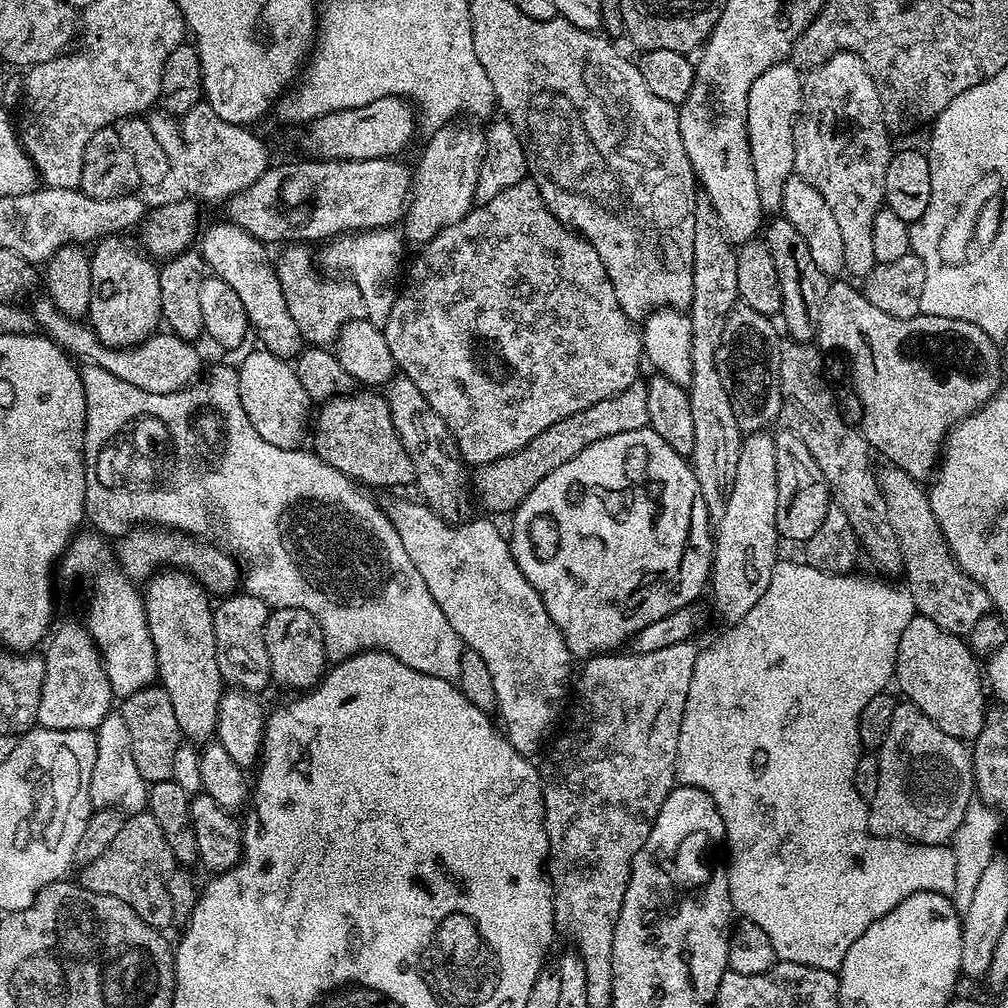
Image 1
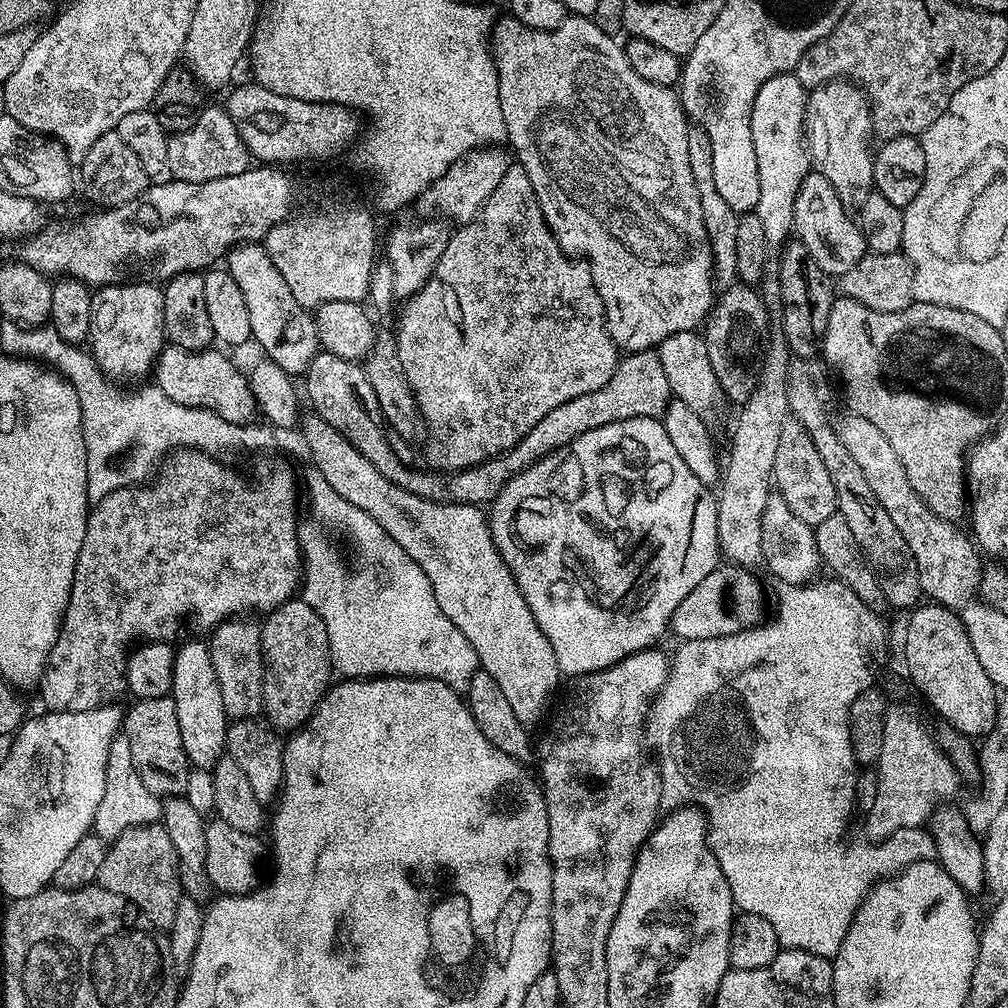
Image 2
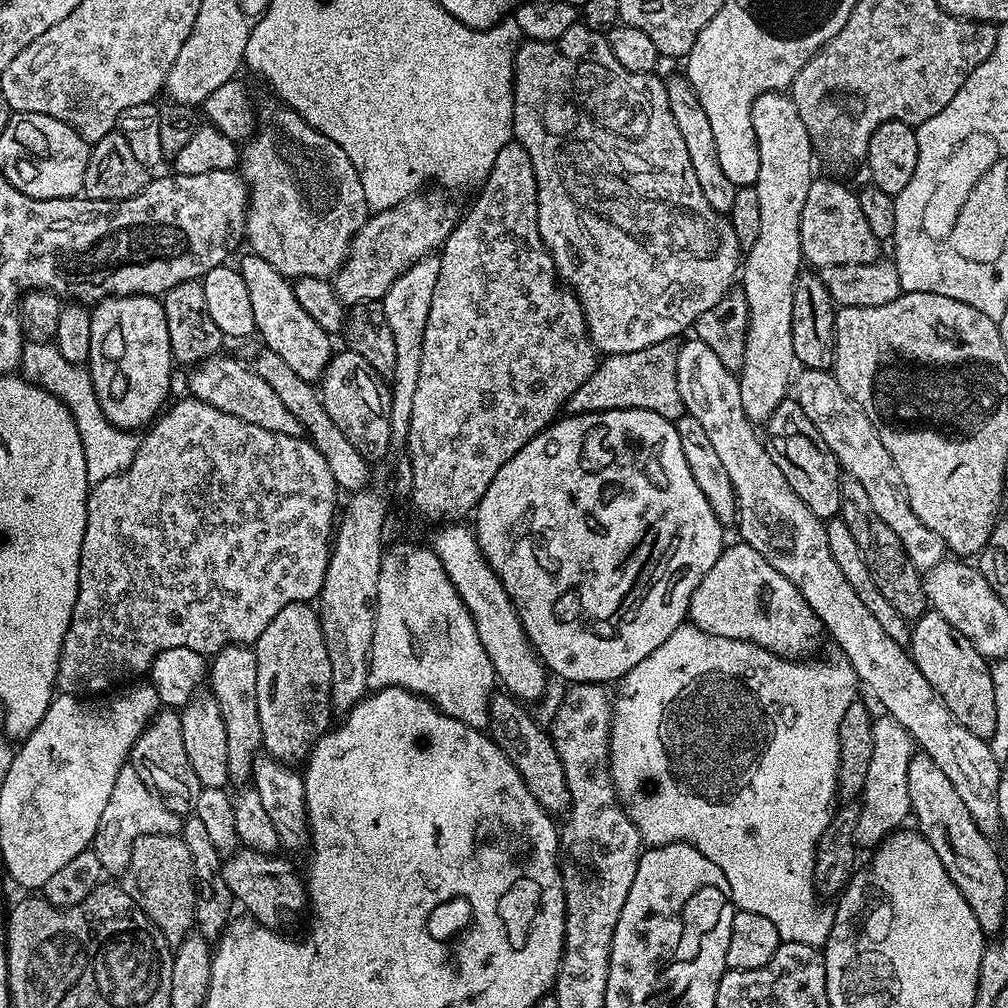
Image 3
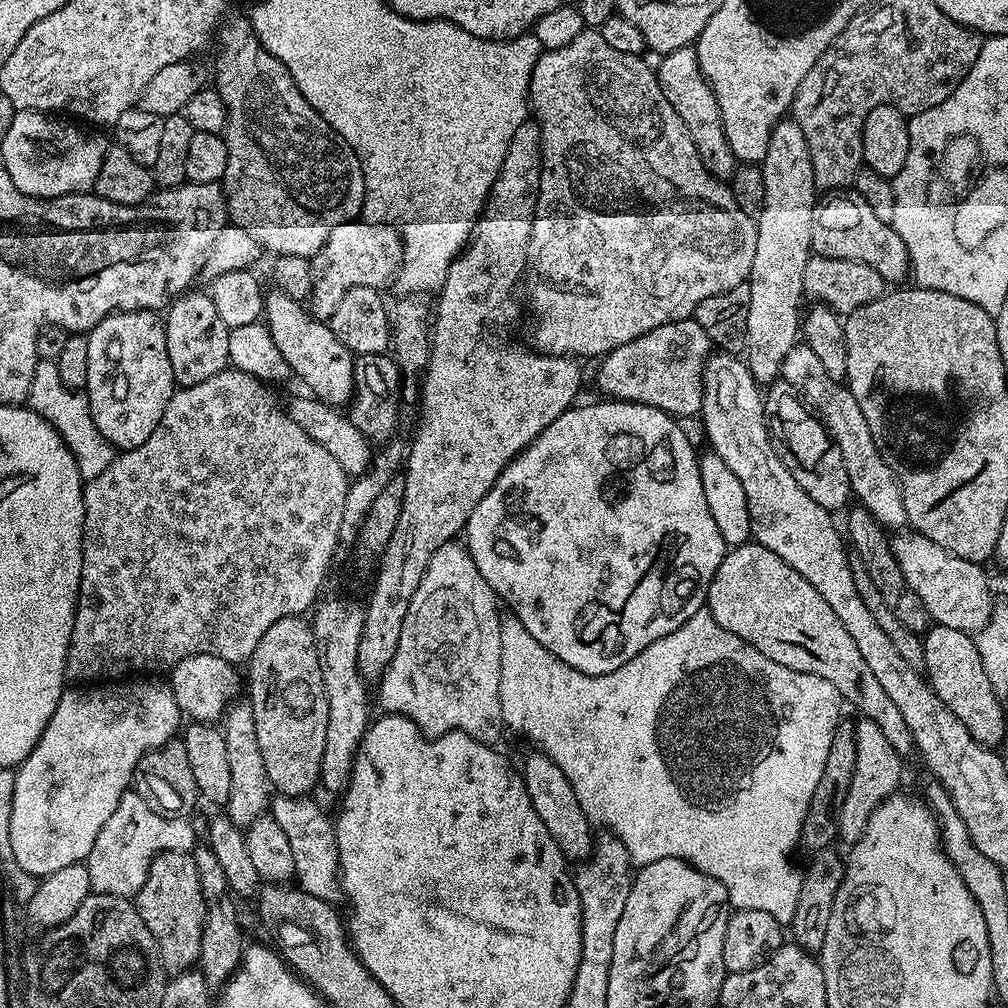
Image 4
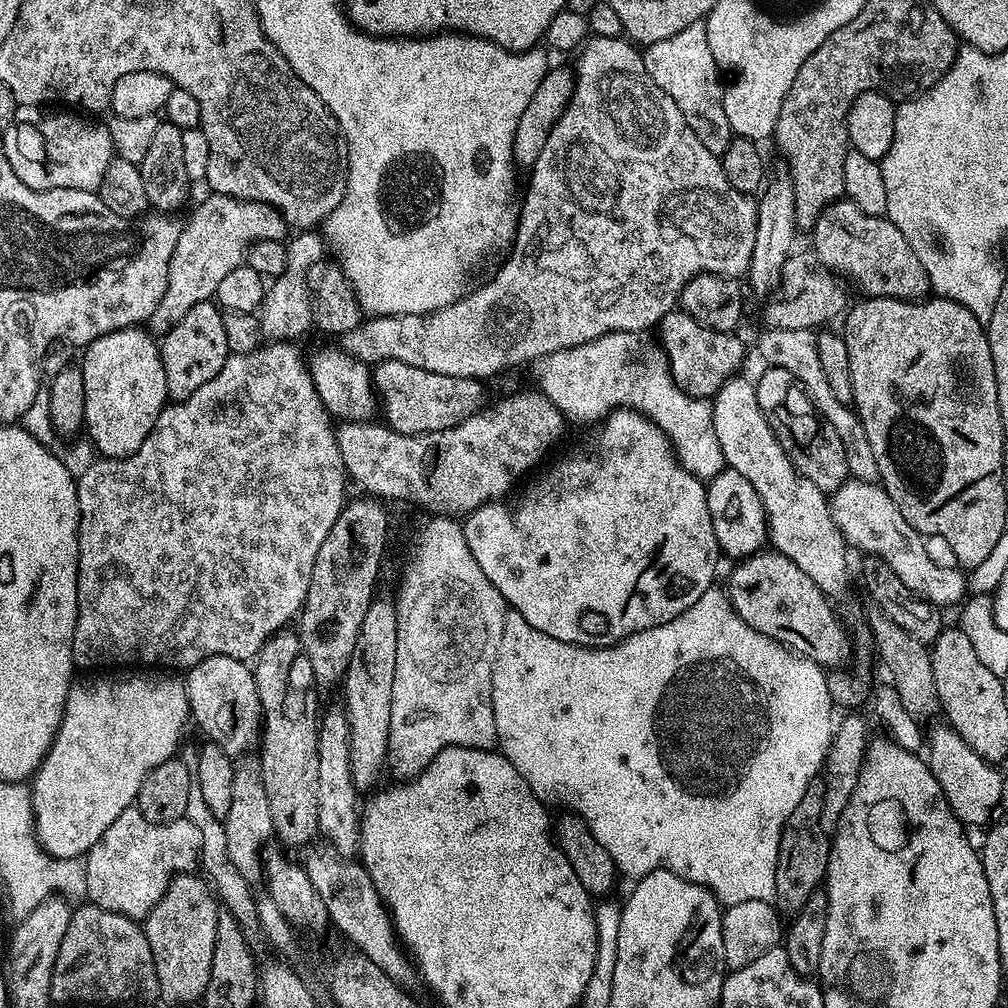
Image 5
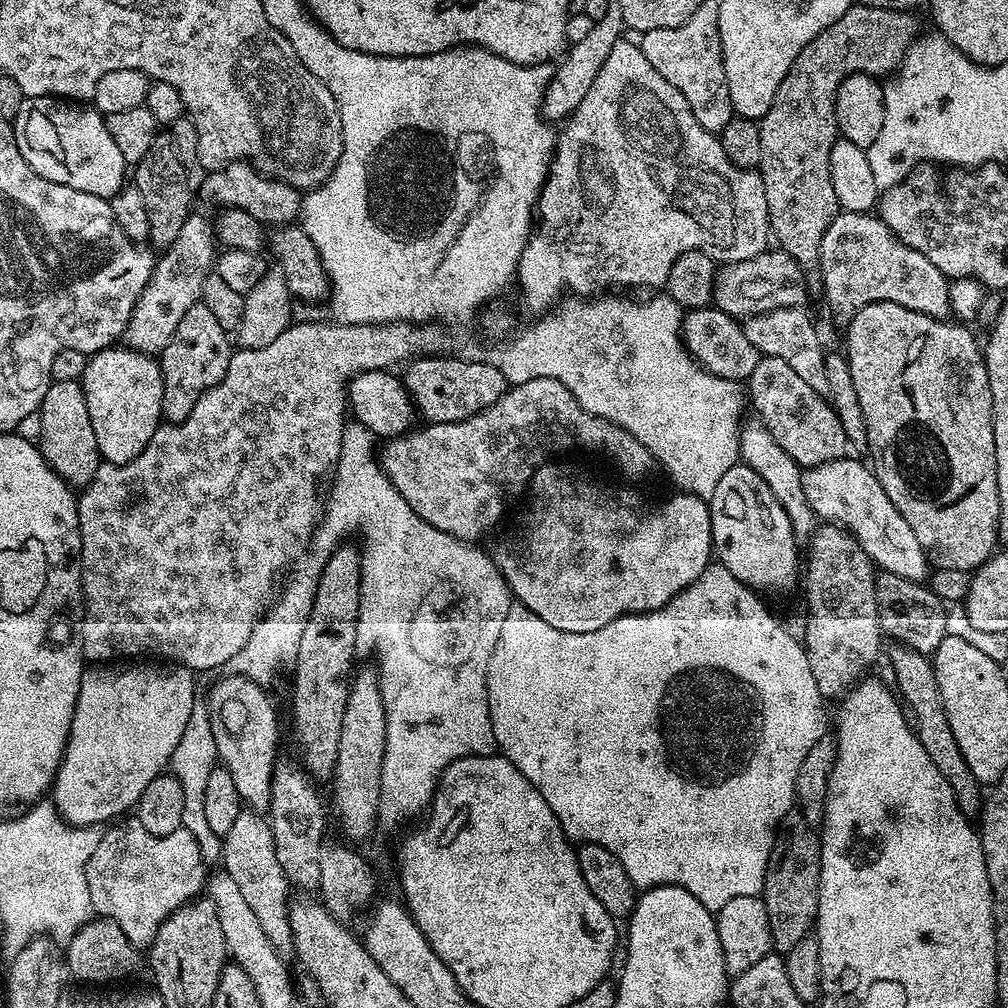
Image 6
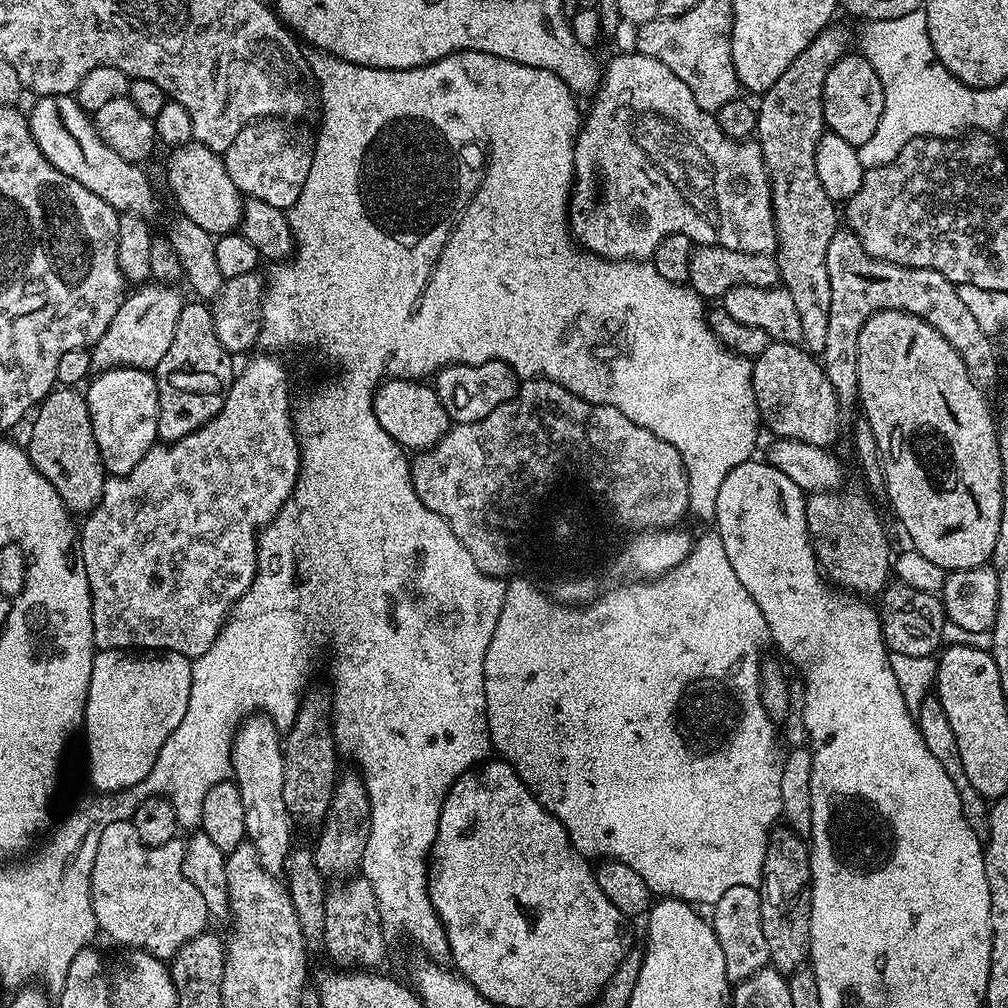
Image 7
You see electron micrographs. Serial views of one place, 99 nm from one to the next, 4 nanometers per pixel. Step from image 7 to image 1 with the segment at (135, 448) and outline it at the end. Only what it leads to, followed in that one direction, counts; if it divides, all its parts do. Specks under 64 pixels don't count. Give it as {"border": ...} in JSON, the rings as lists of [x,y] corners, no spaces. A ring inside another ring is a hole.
{"border":[[[124,234],[106,236],[95,241],[96,249],[90,252],[90,310],[86,320],[96,331],[96,337],[111,348],[133,348],[162,324],[162,298],[158,294],[160,269],[141,251],[135,239],[128,238]]]}

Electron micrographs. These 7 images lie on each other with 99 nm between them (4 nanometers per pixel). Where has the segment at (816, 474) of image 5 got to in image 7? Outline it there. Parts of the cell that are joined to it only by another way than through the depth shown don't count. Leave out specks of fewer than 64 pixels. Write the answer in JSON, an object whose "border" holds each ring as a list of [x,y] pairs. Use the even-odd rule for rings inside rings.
{"border":[[[784,340],[771,342],[762,350],[760,356],[752,360],[752,385],[754,398],[760,411],[763,427],[773,433],[773,437],[782,440],[810,442],[810,446],[828,448],[840,432],[840,415],[842,409],[830,378],[826,378],[823,363],[813,353],[805,350],[800,344],[787,344]]]}

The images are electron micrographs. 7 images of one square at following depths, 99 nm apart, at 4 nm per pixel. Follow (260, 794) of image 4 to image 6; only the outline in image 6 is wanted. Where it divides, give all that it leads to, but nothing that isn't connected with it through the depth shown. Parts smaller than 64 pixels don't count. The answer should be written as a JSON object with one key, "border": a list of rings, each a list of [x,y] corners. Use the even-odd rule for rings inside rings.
{"border":[[[242,810],[238,818],[234,818],[234,826],[223,836],[223,871],[234,878],[246,903],[254,909],[262,930],[266,930],[266,938],[281,954],[293,951],[292,931],[288,906],[290,903],[290,885],[286,874],[282,874],[282,866],[278,863],[278,854],[274,854],[274,834],[271,823],[261,813],[251,810]]]}

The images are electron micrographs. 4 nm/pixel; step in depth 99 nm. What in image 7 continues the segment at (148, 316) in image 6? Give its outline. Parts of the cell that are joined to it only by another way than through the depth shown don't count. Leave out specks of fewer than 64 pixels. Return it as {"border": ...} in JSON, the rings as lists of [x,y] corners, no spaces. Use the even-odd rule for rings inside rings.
{"border":[[[148,282],[137,287],[133,294],[125,295],[122,306],[114,314],[110,326],[102,338],[93,344],[92,366],[96,372],[111,368],[146,368],[154,370],[166,354],[174,338],[174,326],[178,326],[178,314],[184,309],[185,297],[180,297],[179,287],[161,286]]]}

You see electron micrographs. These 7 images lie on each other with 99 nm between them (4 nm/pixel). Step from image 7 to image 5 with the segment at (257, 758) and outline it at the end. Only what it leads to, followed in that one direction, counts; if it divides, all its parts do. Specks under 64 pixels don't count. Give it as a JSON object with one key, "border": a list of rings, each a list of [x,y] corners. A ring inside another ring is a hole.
{"border":[[[211,656],[187,669],[184,680],[188,710],[193,725],[205,732],[207,739],[233,758],[243,757],[257,747],[262,731],[260,699],[256,673],[245,661],[225,656]]]}

